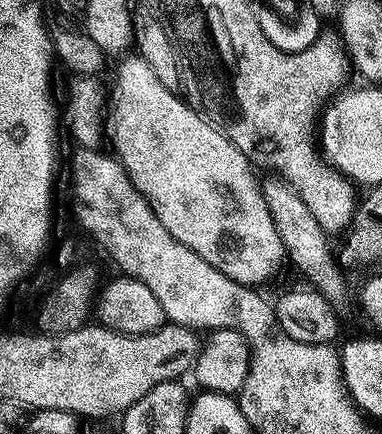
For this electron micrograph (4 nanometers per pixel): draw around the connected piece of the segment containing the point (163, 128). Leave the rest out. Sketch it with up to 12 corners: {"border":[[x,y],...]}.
{"border":[[138,55],[105,129],[165,231],[242,285],[285,265],[247,157]]}

